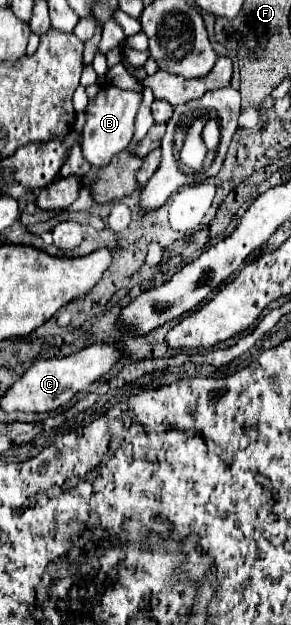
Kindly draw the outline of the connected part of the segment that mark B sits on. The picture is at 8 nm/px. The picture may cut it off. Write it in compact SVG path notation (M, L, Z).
M107 85L99 91L99 95L95 97L95 101L91 101L91 105L87 107L87 123L83 129L83 137L81 137L81 151L83 157L95 167L95 169L103 169L111 163L113 157L117 157L129 143L131 135L133 135L133 121L137 115L141 103L141 95L135 91L123 91L115 85Z

